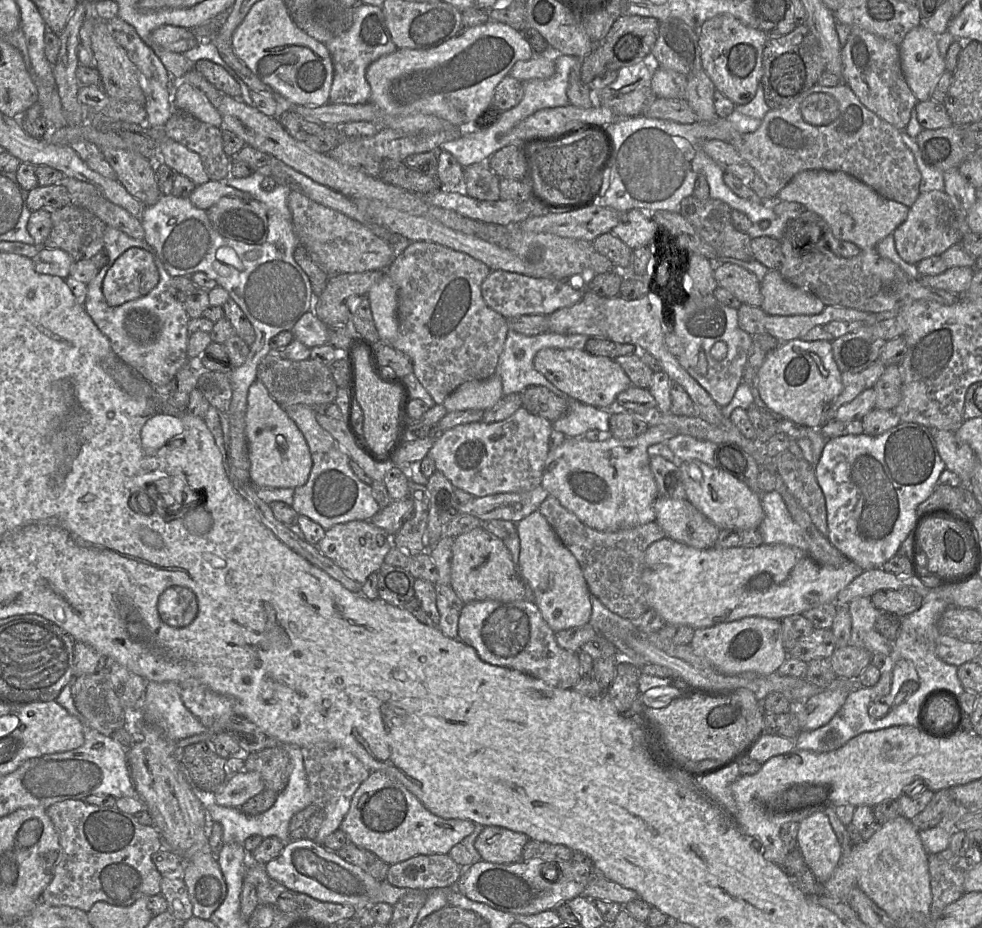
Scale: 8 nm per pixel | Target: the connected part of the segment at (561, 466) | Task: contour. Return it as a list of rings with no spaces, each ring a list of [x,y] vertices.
[[[653,425],[639,436],[626,440],[614,437],[603,441],[589,441],[583,437],[566,438],[557,448],[549,451],[541,485],[583,523],[598,531],[617,531],[654,522],[654,503],[659,494],[647,450],[649,446],[667,442],[678,434],[676,428]]]

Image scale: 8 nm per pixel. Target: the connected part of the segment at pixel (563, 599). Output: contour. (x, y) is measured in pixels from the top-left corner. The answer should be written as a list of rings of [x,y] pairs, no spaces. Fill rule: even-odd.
[[[536,510],[517,522],[520,540],[520,576],[533,594],[533,602],[554,633],[590,622],[592,597],[575,556],[564,546],[546,518]]]

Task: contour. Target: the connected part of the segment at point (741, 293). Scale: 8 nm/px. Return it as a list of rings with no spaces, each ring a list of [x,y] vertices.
[[[732,263],[714,265],[717,285],[730,291],[742,304],[761,307],[761,282],[752,272]]]

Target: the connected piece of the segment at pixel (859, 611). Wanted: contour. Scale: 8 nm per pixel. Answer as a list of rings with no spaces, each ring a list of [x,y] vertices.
[[[858,597],[848,604],[852,619],[852,635],[849,644],[864,647],[864,636],[872,629],[881,611],[878,610],[869,597]]]

